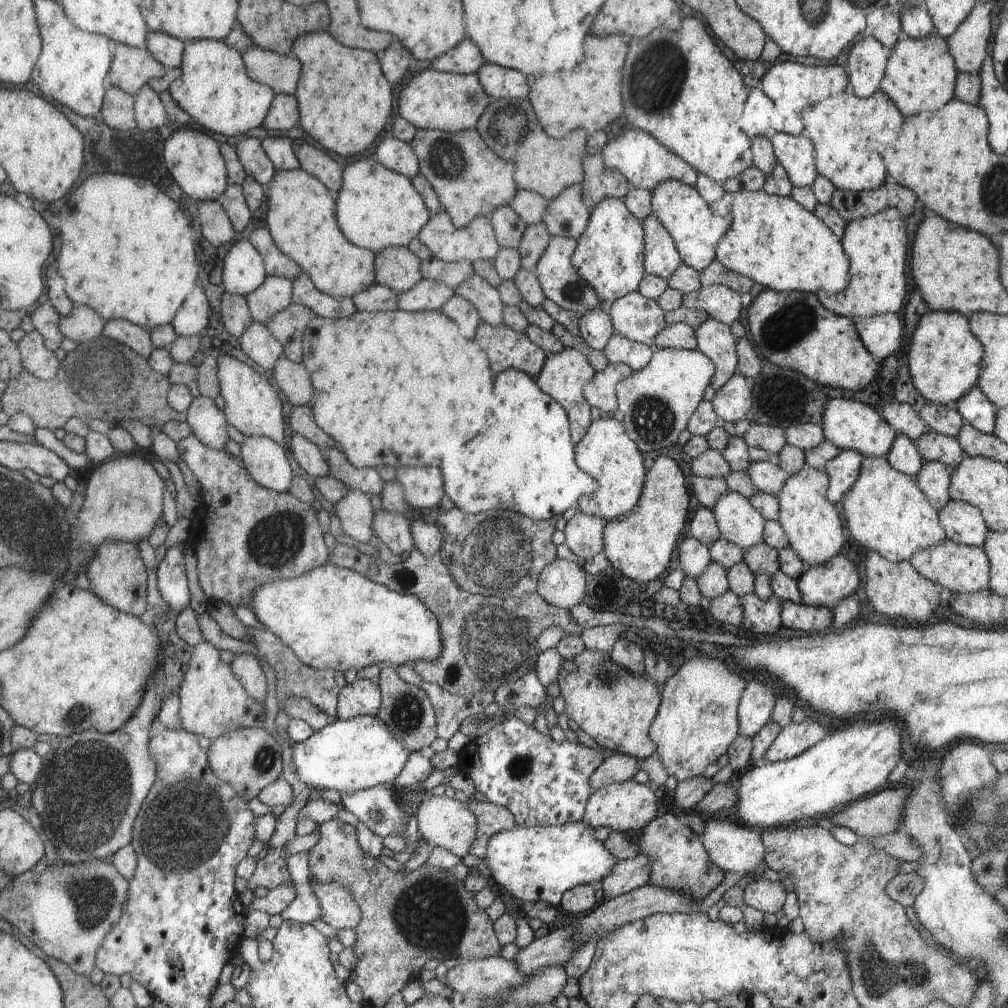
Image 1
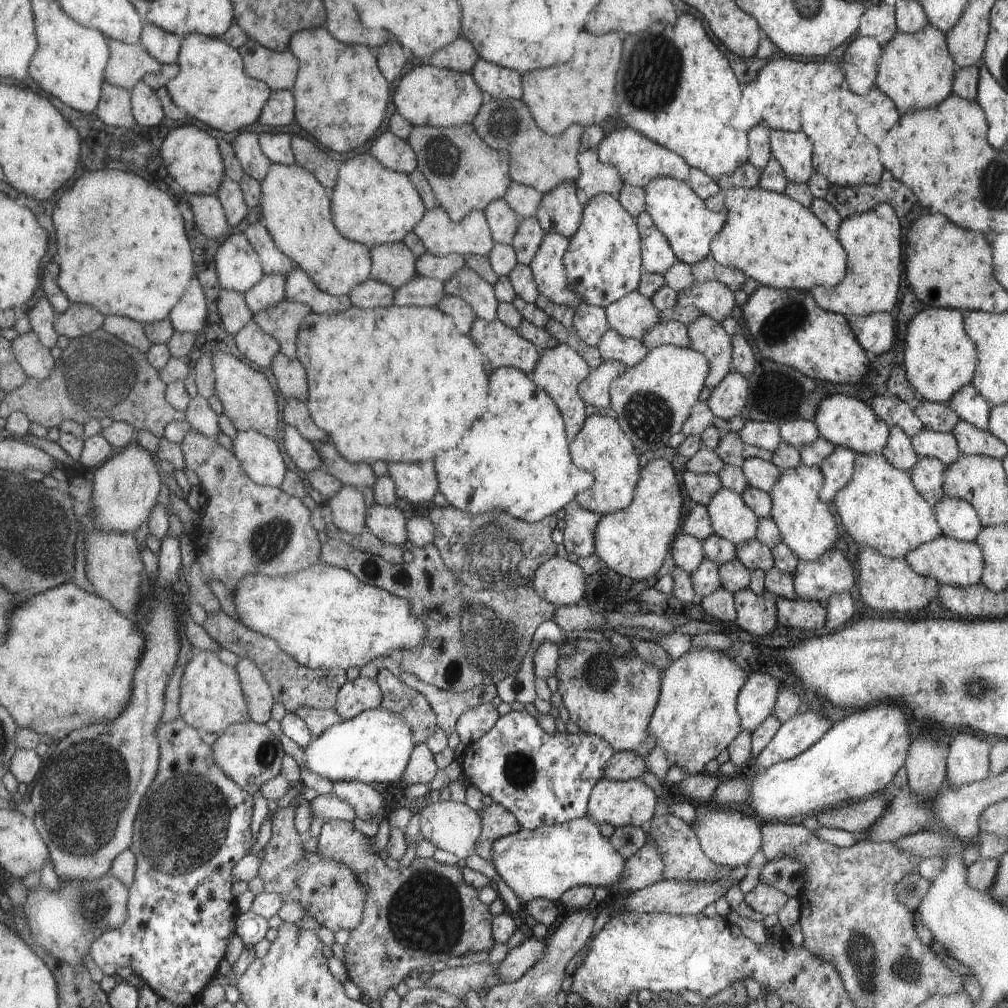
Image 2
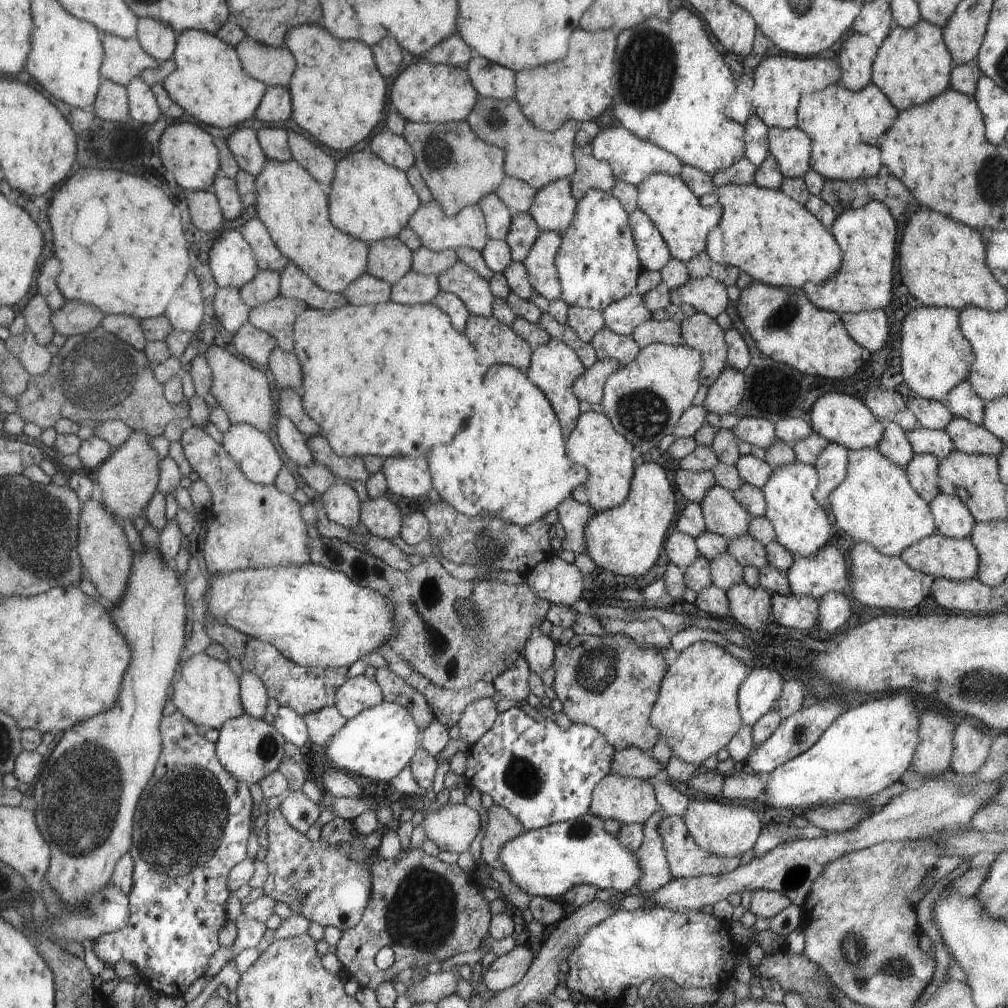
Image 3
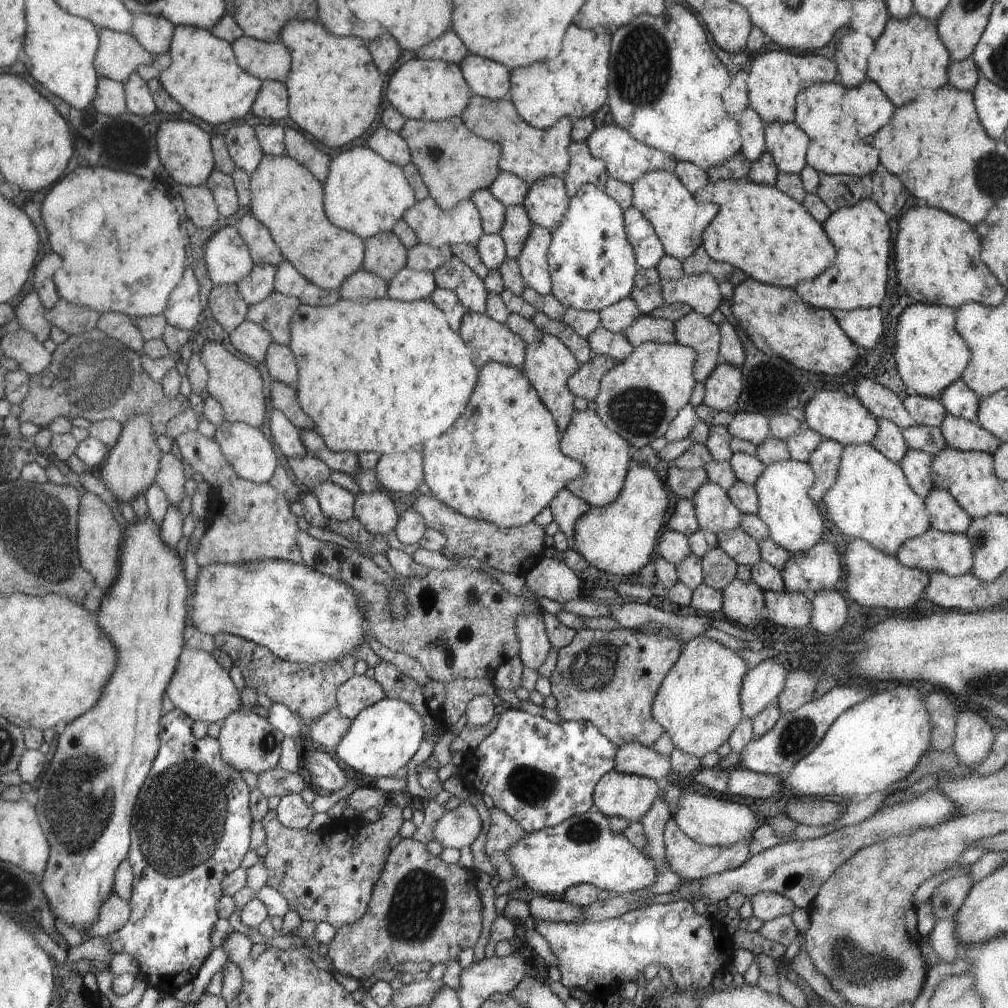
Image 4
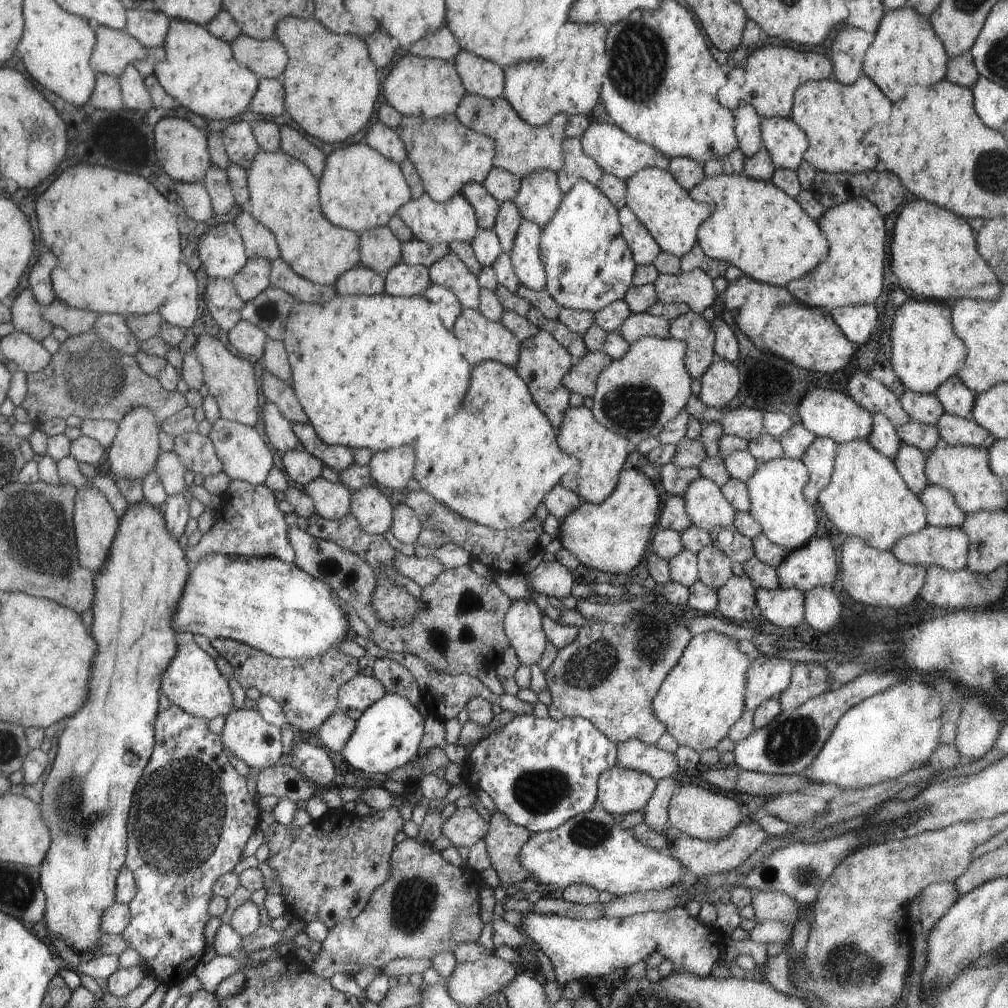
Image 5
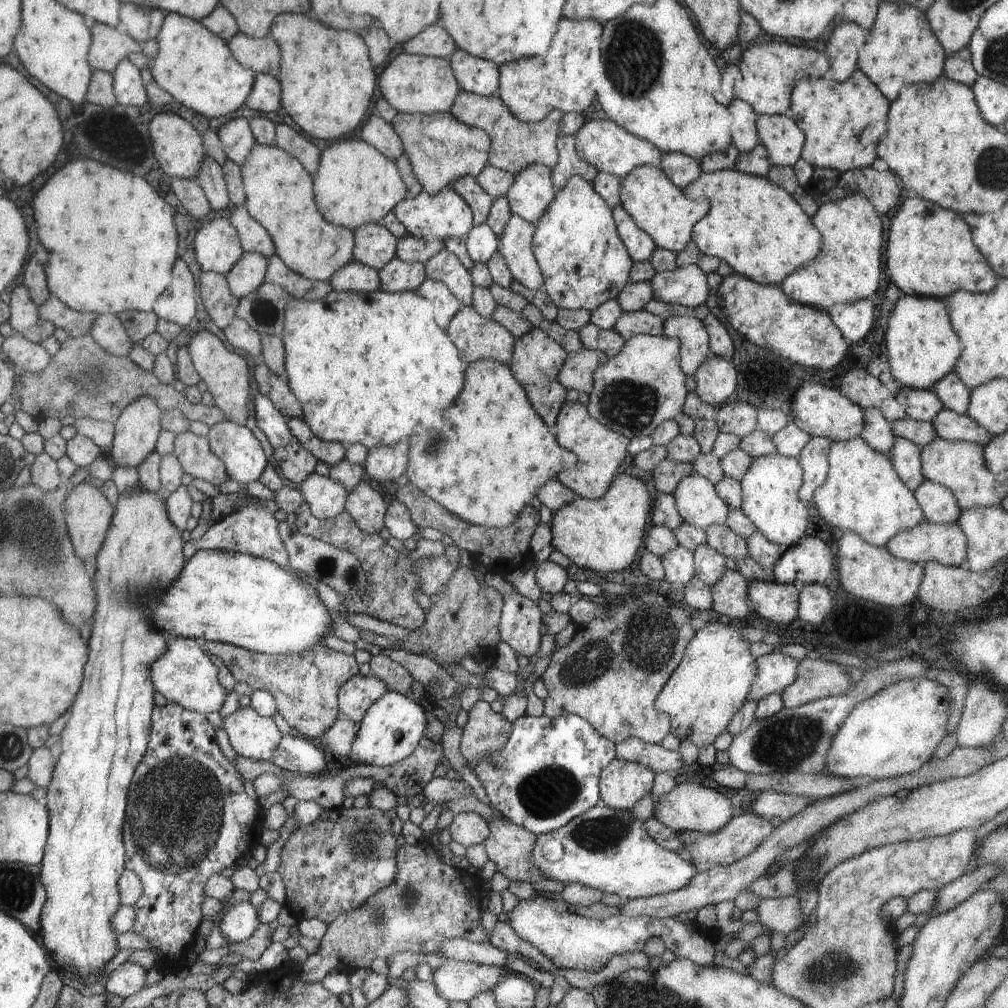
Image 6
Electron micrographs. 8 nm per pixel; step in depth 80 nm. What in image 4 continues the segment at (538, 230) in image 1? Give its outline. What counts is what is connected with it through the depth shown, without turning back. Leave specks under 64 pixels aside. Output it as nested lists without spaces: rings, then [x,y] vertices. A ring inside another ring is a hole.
[[[522,205],[507,207],[504,220],[499,235],[504,239],[507,257],[517,259],[534,224]]]

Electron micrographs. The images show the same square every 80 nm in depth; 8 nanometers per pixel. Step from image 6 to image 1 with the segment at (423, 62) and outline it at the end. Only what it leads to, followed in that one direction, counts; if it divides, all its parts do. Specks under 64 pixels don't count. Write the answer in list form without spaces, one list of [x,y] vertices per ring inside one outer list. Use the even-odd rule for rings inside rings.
[[[436,69],[418,72],[398,89],[398,115],[405,118],[417,129],[440,129],[460,132],[474,129],[491,102],[476,73],[452,74]]]

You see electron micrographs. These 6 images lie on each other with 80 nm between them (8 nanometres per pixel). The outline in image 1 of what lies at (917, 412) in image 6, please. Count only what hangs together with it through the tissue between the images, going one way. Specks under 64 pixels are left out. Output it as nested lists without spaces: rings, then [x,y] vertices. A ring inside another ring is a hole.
[[[926,402],[919,415],[930,431],[951,437],[956,437],[962,425],[966,423],[954,405],[943,406]]]

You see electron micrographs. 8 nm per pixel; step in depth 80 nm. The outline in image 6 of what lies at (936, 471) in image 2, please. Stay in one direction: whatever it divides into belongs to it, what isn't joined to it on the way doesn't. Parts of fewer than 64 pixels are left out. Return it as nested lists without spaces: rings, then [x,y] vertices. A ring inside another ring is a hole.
[[[896,437],[892,448],[886,453],[900,480],[913,492],[925,480],[921,469],[921,446],[902,437]]]

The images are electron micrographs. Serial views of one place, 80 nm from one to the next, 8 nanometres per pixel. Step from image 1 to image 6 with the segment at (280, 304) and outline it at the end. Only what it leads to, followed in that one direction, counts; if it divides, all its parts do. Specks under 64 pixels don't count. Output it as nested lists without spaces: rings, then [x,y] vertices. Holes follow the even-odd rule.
[[[244,251],[242,258],[224,276],[238,299],[260,288],[266,274],[267,258],[258,253]]]

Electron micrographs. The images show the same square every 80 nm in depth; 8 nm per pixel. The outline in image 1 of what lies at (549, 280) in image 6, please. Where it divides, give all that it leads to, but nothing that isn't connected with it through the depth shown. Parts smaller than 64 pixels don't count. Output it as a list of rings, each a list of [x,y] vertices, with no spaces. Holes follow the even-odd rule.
[[[603,198],[590,208],[590,224],[586,232],[576,239],[578,248],[571,258],[579,276],[589,287],[598,292],[603,300],[600,308],[609,312],[612,303],[638,290],[646,274],[645,270],[645,230],[627,208],[622,199]]]

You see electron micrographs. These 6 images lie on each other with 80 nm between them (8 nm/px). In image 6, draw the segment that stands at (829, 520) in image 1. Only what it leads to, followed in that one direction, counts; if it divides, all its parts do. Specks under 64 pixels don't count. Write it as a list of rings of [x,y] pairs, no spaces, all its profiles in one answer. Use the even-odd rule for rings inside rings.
[[[776,453],[753,459],[740,480],[742,487],[741,509],[764,538],[784,548],[790,548],[806,536],[808,508],[800,502],[799,488],[803,484],[803,467],[799,459]]]

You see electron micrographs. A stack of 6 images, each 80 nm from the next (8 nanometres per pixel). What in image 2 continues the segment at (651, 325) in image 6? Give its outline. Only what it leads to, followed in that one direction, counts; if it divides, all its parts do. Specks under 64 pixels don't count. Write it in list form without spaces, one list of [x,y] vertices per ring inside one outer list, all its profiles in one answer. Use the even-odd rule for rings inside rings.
[[[678,321],[659,322],[644,333],[641,341],[649,349],[662,346],[674,345],[679,347],[690,347],[691,339],[687,333],[687,326]]]

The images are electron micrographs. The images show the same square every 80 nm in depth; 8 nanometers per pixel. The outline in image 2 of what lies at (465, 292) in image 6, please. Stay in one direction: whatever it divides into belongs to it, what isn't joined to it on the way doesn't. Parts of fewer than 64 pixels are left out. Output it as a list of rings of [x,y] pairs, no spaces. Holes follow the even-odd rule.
[[[462,267],[444,282],[444,290],[446,295],[456,295],[469,303],[476,317],[486,322],[498,318],[500,302],[495,287],[475,270]]]

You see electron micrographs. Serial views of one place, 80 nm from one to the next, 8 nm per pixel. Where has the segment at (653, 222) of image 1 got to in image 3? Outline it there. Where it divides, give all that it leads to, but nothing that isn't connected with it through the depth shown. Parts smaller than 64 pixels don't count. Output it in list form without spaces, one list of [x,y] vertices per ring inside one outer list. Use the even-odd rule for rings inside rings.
[[[644,211],[629,214],[628,224],[634,237],[643,271],[659,271],[671,259],[671,251],[658,227]]]

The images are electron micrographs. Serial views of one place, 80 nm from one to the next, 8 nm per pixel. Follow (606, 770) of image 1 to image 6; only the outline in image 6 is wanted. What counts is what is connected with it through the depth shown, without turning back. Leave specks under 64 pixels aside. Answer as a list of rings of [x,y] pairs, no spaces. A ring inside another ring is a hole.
[[[627,738],[615,744],[617,759],[644,763],[656,773],[675,773],[685,764],[679,750],[671,751],[656,743],[647,743],[637,738]]]

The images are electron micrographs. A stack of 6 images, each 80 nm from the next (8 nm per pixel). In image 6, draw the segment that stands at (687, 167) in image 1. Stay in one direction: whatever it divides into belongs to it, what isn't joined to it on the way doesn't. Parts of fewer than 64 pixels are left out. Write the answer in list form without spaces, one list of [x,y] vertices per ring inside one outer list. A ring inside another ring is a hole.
[[[610,119],[585,120],[574,136],[576,138],[575,147],[581,159],[591,163],[599,171],[615,174],[621,179],[638,165],[659,167],[664,153],[655,144],[633,135]]]

